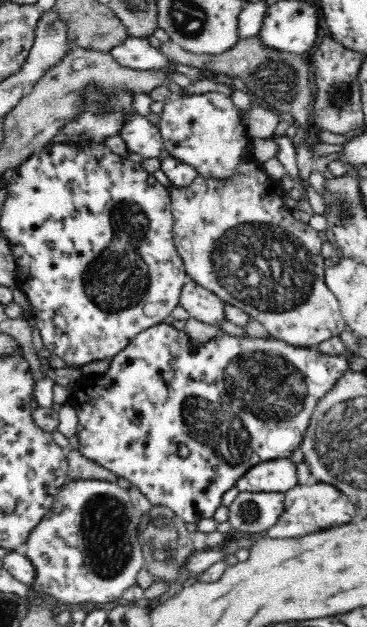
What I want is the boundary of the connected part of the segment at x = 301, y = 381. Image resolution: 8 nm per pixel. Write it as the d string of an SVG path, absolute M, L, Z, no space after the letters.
M162 322L151 327L140 332L124 350L117 352L116 356L110 359L104 374L84 377L70 384L73 388L72 394L65 404L72 407L78 415L77 449L94 463L129 480L153 505L170 508L178 517L178 521L183 523L197 524L203 518L213 518L214 512L222 505L224 493L235 486L236 481L253 466L276 458L290 458L292 452L302 444L312 412L320 398L350 369L346 353L332 356L318 351L316 347L298 347L271 336L239 338L222 332L219 337L206 343L192 343L184 331L176 330L171 324Z

